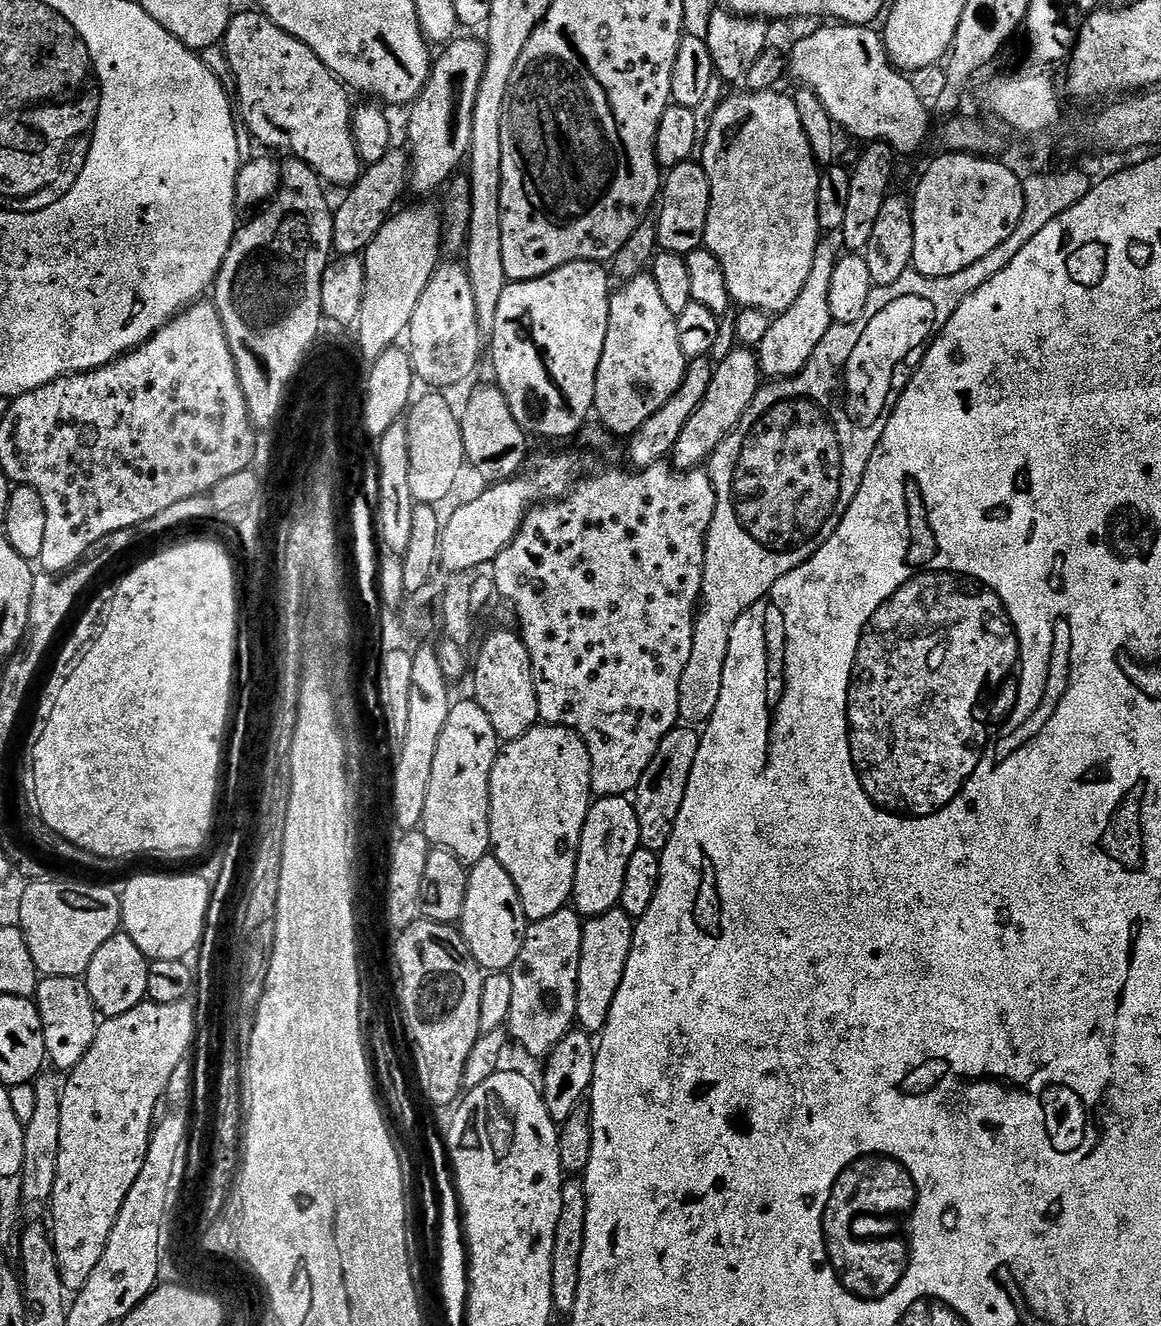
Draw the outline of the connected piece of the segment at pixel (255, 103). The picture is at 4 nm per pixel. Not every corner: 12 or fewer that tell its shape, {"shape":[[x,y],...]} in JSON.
{"shape":[[265,14],[222,41],[257,145],[355,184],[349,89]]}

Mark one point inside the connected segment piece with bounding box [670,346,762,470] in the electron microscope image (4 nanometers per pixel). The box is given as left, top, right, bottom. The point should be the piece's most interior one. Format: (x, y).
(733, 385)

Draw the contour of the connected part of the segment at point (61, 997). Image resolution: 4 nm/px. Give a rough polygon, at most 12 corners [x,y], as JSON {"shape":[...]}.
{"shape":[[45,976],[34,1003],[47,1059],[67,1074],[96,1037],[88,985]]}

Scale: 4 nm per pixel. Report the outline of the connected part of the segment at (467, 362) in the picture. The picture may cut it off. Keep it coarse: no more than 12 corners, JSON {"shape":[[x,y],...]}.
{"shape":[[441,263],[406,333],[412,375],[464,384],[480,331],[463,263]]}

